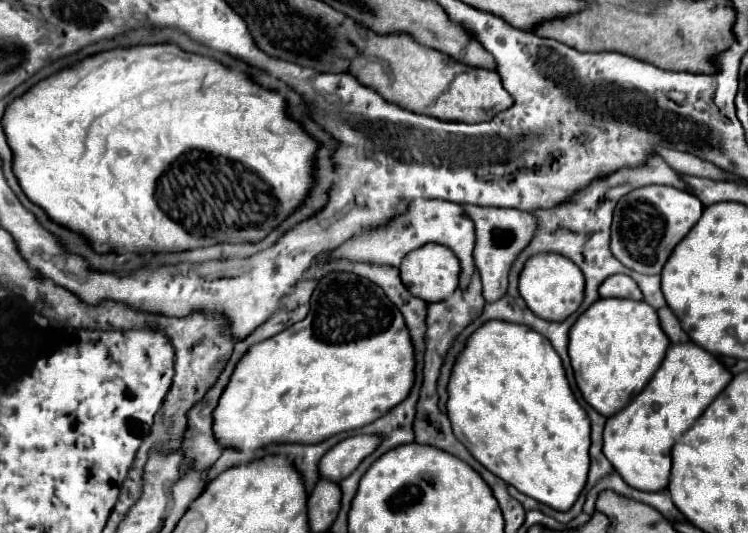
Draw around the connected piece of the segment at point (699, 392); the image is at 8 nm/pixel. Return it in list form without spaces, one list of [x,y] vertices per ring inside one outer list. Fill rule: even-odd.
[[[694,343],[670,345],[652,381],[628,407],[608,419],[604,429],[604,455],[614,471],[634,489],[660,491],[668,487],[672,447],[688,431],[714,397],[728,385],[732,373],[708,351]]]

